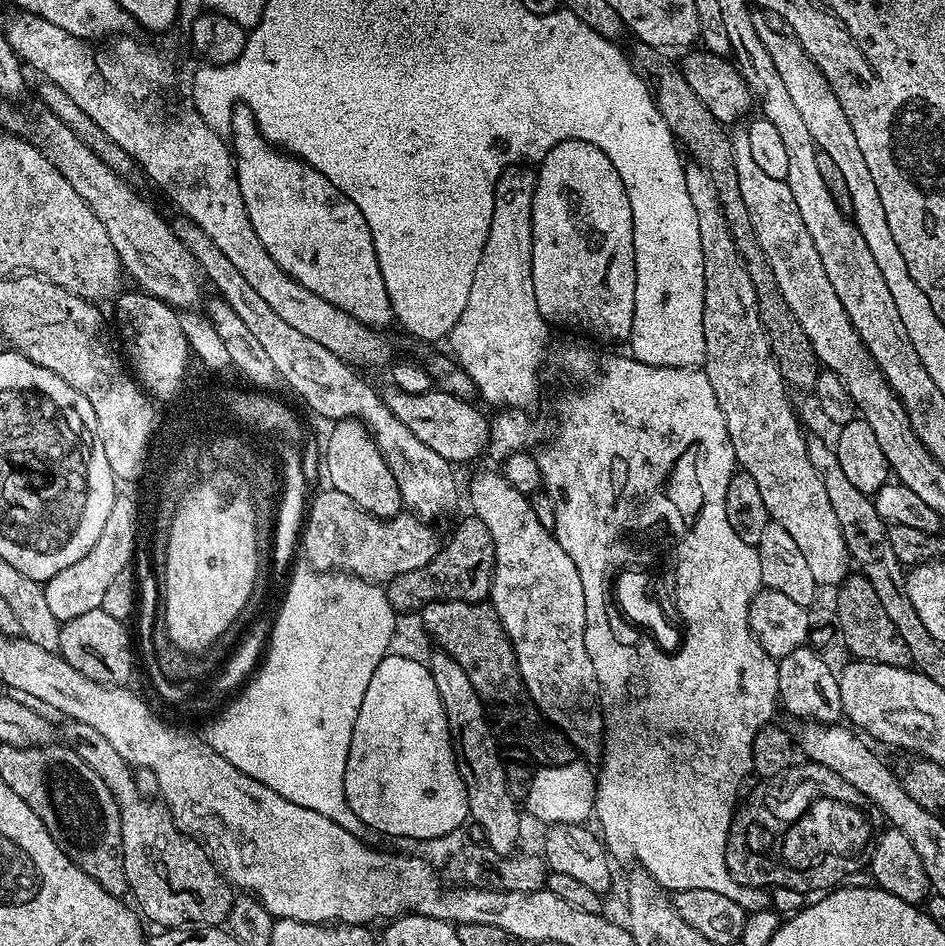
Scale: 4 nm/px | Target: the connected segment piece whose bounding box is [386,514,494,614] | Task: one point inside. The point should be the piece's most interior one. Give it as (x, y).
(462, 570)

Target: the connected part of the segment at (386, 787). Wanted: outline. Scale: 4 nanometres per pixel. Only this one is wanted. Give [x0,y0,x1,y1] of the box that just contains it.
[344,654,469,840]

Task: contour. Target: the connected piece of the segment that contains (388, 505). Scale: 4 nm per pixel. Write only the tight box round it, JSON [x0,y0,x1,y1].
[326,419,404,519]

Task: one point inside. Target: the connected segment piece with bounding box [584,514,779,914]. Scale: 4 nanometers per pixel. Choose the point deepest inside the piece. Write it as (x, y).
(677, 726)

